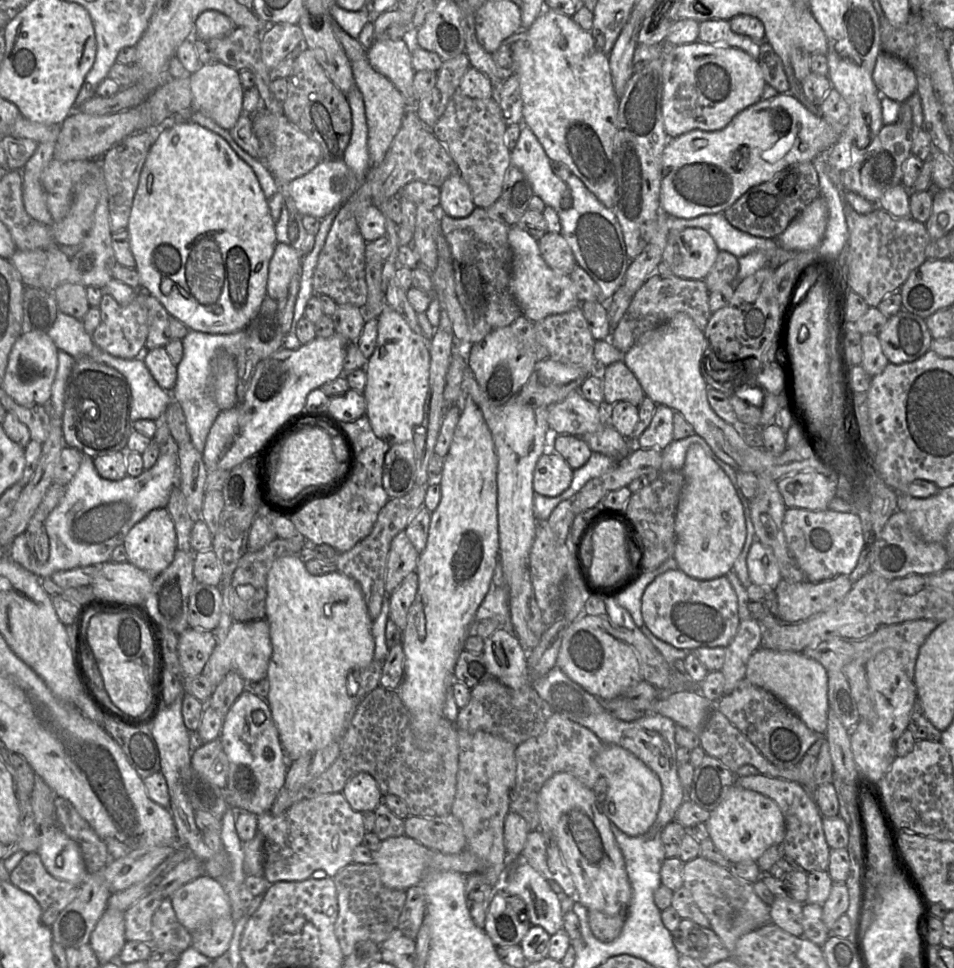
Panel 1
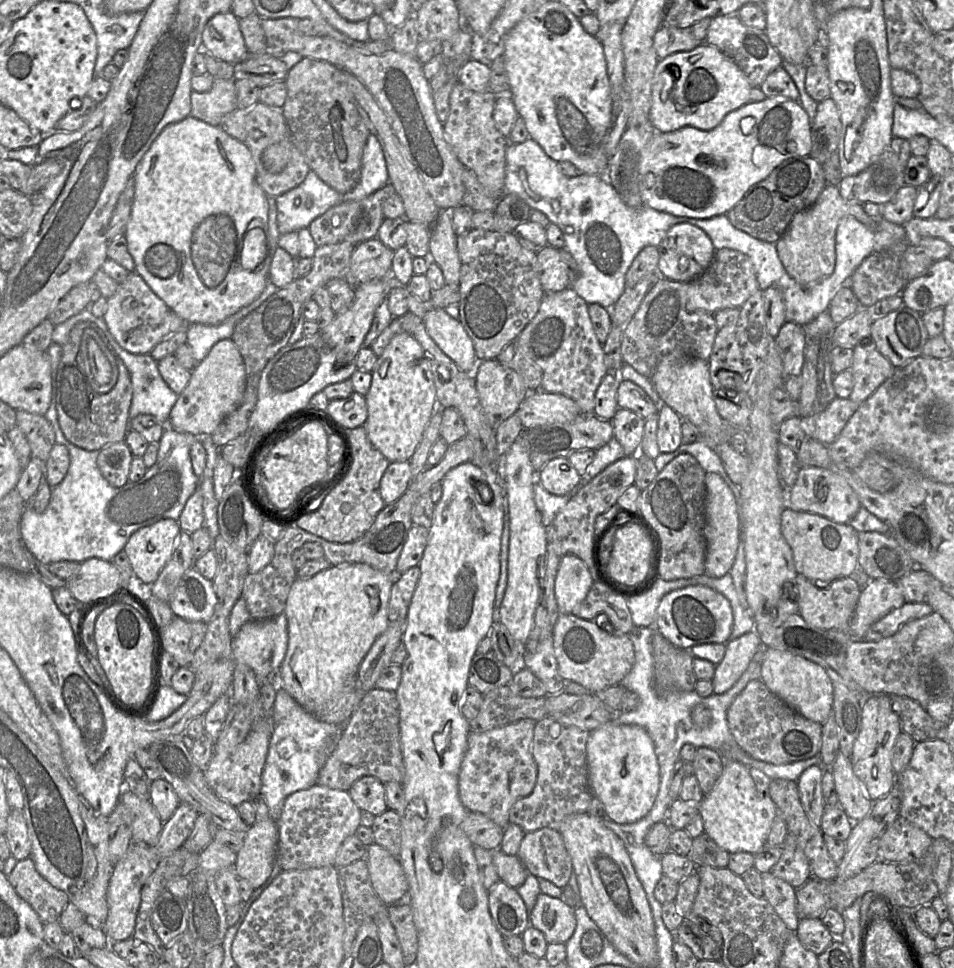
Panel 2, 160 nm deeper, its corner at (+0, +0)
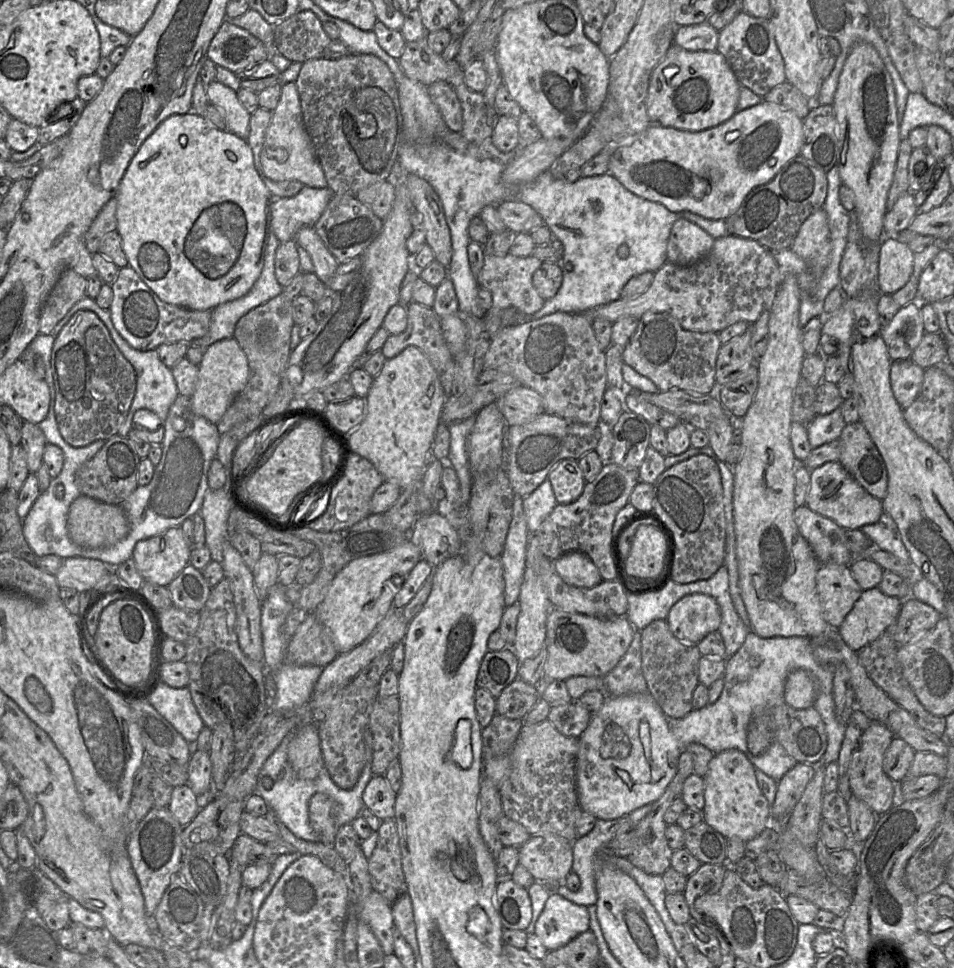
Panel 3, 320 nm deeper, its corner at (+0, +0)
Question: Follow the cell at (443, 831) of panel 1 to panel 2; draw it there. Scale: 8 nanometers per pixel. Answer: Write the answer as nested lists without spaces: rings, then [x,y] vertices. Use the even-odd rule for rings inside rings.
[[[468,811],[461,828],[474,846],[490,851],[501,846],[504,829],[481,813]]]

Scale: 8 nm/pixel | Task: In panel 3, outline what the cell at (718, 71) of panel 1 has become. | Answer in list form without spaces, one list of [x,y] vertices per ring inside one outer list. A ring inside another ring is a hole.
[[[673,44],[654,69],[648,90],[651,125],[698,132],[716,127],[738,112],[741,85],[725,57],[715,51],[688,51]]]

